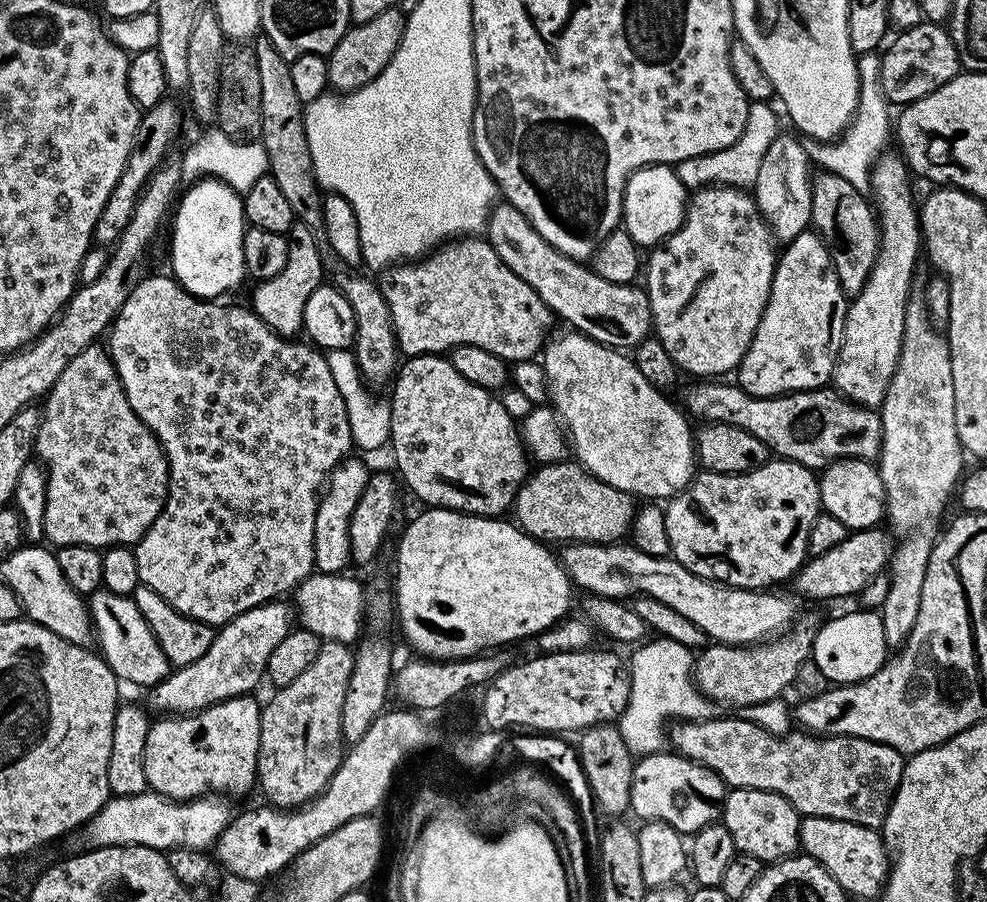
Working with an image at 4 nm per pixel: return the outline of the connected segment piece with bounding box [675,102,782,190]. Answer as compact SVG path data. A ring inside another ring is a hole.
M749 103L746 130L742 138L734 142L734 146L726 146L726 150L702 154L698 158L686 158L682 163L675 165L676 172L685 188L699 190L720 185L726 188L755 189L762 158L766 155L766 150L770 150L770 142L774 142L774 138L782 132L780 120L776 117L776 112L772 107L771 103Z

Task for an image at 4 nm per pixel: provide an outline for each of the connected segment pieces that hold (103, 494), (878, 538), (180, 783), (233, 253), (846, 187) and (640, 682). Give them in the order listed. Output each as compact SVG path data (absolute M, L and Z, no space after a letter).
M97 342L86 346L86 350L82 350L82 354L78 354L78 358L74 358L74 362L70 362L70 366L66 366L66 370L62 370L58 382L54 382L54 386L48 391L48 395L43 397L34 452L40 463L43 464L44 469L48 471L46 530L44 535L49 545L62 548L66 546L90 546L101 550L117 546L135 546L146 534L146 530L150 530L154 518L158 518L158 514L164 509L164 503L168 497L168 459L164 456L158 438L144 425L142 418L138 418L138 414L134 414L134 410L122 390L122 382L116 373L112 355L108 353L108 349L103 343Z
M880 526L857 528L849 531L847 538L838 542L838 546L826 550L826 554L808 556L790 581L790 587L793 588L791 591L797 597L805 596L808 600L844 600L847 596L855 597L866 586L866 582L870 582L870 578L889 567L894 540L882 529Z
M252 694L247 696L235 696L229 700L223 700L221 704L211 704L208 708L203 708L200 712L191 714L168 714L160 721L153 723L146 734L146 782L149 789L160 796L167 796L169 800L195 800L209 794L228 794L224 792L233 792L240 796L243 792L248 792L257 783L256 763L258 762L258 738L260 737L260 707Z
M201 178L189 188L192 189L179 197L174 208L170 272L190 294L204 300L224 298L227 292L234 291L246 280L242 262L242 238L246 227L244 202L241 193L220 180Z
M817 171L812 182L811 227L820 233L824 245L828 247L832 265L838 274L840 289L845 297L856 296L862 286L866 286L866 278L870 278L870 270L880 249L878 217L869 197L860 194L838 174Z
M652 638L641 643L633 652L636 653L632 656L632 664L630 660L628 677L630 698L618 727L632 753L637 757L650 756L665 747L666 725L669 722L710 720L714 715L714 704L696 686L693 649L673 640Z

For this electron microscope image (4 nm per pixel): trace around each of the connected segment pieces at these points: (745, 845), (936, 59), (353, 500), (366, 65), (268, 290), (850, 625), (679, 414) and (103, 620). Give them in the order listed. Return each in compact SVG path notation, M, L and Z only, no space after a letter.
M733 788L724 797L722 822L726 830L730 830L730 838L734 838L737 853L750 854L750 858L758 858L765 865L797 855L801 819L794 806L790 806L790 802L777 792Z
M922 22L895 38L897 40L892 45L889 43L879 57L880 88L893 105L912 104L918 98L938 90L938 86L953 80L961 71L958 50L947 27Z
M349 458L341 460L340 465L332 472L323 489L320 505L314 518L314 568L316 572L335 572L337 574L349 567L350 554L350 514L354 514L354 506L358 506L358 498L362 498L362 490L366 490L366 482L370 475L360 460Z
M394 7L370 18L370 22L352 24L338 46L334 46L334 50L328 53L328 82L337 93L355 92L378 78L382 70L386 70L390 58L394 58L394 50L398 50L402 42L406 16L400 11L399 7Z
M293 224L292 229L286 234L290 254L286 257L286 267L274 278L261 280L255 285L252 292L250 307L253 312L270 326L280 336L289 338L297 335L304 327L304 315L306 314L306 302L310 302L310 294L318 290L325 283L326 267L323 258L319 256L318 246L315 245L314 237L304 224Z
M859 610L848 612L845 616L836 616L833 620L825 619L816 631L812 659L826 674L833 685L857 684L873 676L889 659L890 649L886 642L886 630L882 630L882 618L879 611Z
M564 330L561 336L555 336L553 335L542 349L542 365L551 407L554 409L556 415L559 416L560 423L564 425L564 431L575 459L583 464L587 472L594 474L602 482L606 482L618 490L628 492L633 498L647 498L652 502L664 502L675 496L676 493L683 492L684 487L692 483L698 472L694 428L691 428L693 425L690 423L689 417L677 405L676 409L664 397L667 395L661 389L650 386L650 382L646 382L646 378L642 378L642 374L638 371L638 366L633 362L631 355L614 348L608 348L605 344L600 344L597 340L592 340L589 336L584 336L581 332L575 330Z
M101 590L92 593L87 606L92 613L92 626L98 644L100 640L99 655L104 657L117 681L125 685L141 684L145 690L151 690L158 682L165 680L170 671L168 659L166 654L162 654L158 638L154 638L150 626L146 626L146 618L142 618L142 610L138 610L132 596L119 596Z

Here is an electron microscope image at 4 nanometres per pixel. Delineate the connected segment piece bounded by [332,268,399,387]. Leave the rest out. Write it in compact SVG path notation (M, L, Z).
M338 268L332 278L333 285L343 293L351 309L354 310L356 334L353 340L352 353L356 358L358 368L367 385L387 385L395 375L399 348L396 345L396 335L393 332L393 320L390 318L389 307L380 292L379 285L356 271L348 268Z

